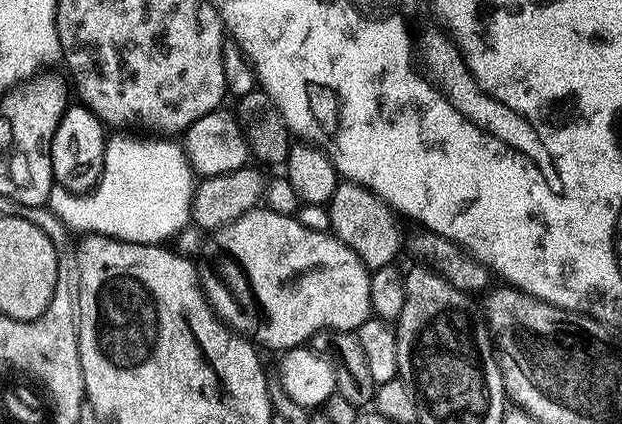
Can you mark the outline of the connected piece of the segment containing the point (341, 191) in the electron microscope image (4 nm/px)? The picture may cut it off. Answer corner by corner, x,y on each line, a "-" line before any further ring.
337,182
332,198
326,204
330,213
331,234
335,235
370,269
391,267
397,262
404,247
404,231
400,228
401,216
387,203
382,202
370,189
361,183

